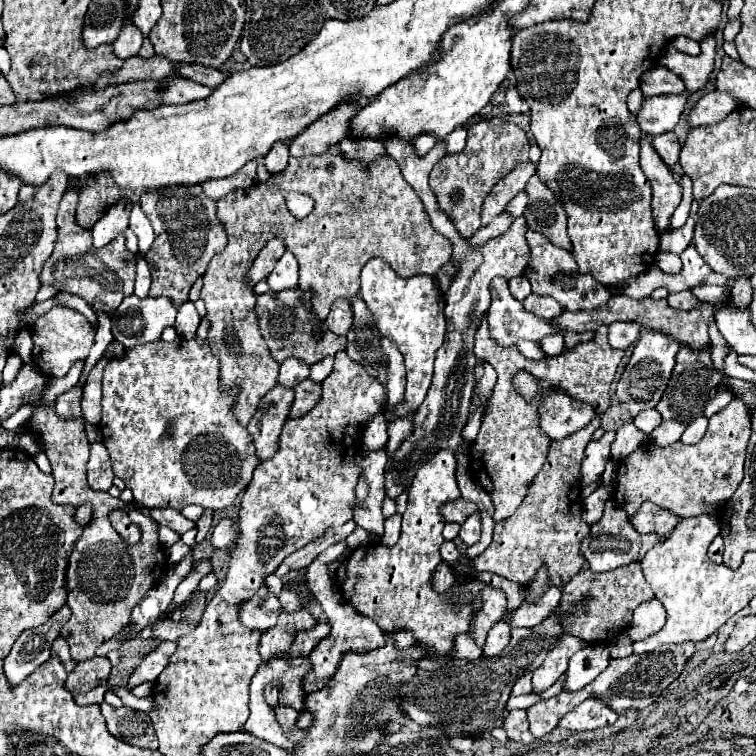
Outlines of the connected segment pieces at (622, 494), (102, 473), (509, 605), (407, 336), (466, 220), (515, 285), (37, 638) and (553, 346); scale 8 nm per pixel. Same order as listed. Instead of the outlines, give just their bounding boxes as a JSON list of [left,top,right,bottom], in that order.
[[614,399,752,519],[88,443,126,491],[476,572,524,623],[360,265,446,451],[430,118,530,237],[510,275,530,301],[4,607,70,687],[538,335,564,355]]

